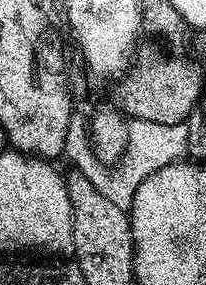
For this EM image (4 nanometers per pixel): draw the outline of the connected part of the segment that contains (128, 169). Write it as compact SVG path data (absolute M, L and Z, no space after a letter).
M79 116L72 117L67 129L67 144L65 147L66 157L69 156L75 161L74 169L86 176L97 188L97 192L101 192L101 196L113 200L113 204L117 204L117 208L122 210L127 210L130 207L137 188L150 174L156 174L158 170L165 168L170 162L180 161L187 154L186 140L188 137L186 122L157 124L137 118L128 121L126 128L127 147L115 166L119 167L112 174L107 174L108 167L95 153L95 147L89 133L89 122L86 117L84 119L79 118Z

